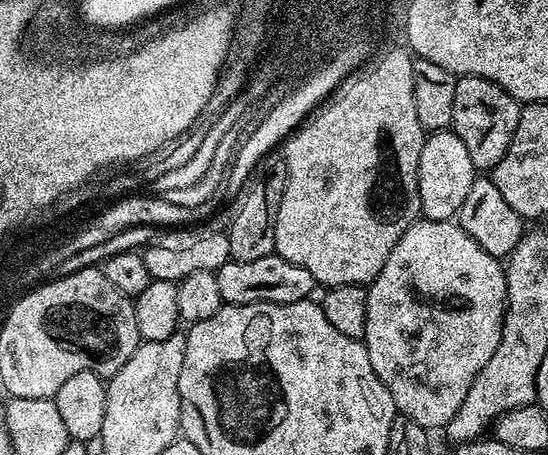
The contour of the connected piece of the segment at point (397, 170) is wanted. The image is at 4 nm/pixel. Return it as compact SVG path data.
M407 51L404 52L388 52L385 56L377 55L359 72L352 72L316 109L314 115L305 120L282 145L282 155L286 162L288 177L286 178L286 190L282 194L282 202L278 206L278 222L274 222L275 255L294 262L294 266L302 266L302 270L310 270L317 285L337 288L347 284L365 286L371 284L382 270L382 266L386 266L386 258L390 258L390 250L394 250L398 238L402 238L402 234L406 234L408 227L416 223L421 215L420 199L418 198L418 158L422 158L422 146L426 133L424 127L418 122L418 113L414 106L413 57Z

